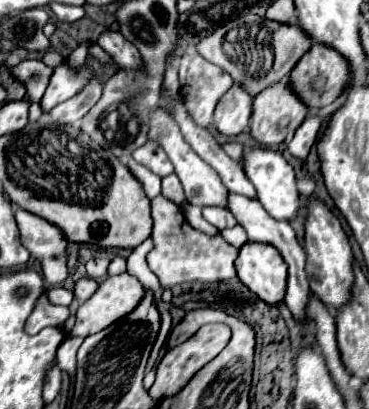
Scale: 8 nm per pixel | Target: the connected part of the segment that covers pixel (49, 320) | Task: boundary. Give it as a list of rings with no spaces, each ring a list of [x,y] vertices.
[[[45,297],[39,299],[39,305],[35,305],[33,313],[29,315],[27,319],[27,333],[35,335],[39,333],[43,327],[59,327],[65,319],[69,317],[69,309],[63,309],[63,307],[55,307],[55,305],[49,305],[49,301]]]

